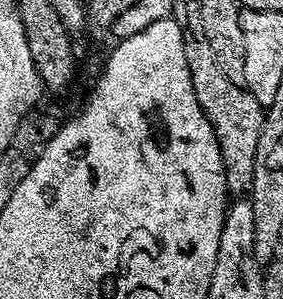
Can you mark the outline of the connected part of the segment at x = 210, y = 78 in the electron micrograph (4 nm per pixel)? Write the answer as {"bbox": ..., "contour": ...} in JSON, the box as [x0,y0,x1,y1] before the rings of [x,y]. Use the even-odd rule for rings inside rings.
{"bbox":[186,38,264,197],"contour":[[[187,38],[186,50],[193,56],[188,61],[192,93],[196,93],[196,101],[204,117],[208,117],[212,133],[216,133],[216,145],[220,145],[227,192],[234,197],[245,196],[252,185],[252,169],[256,165],[256,144],[260,142],[264,109],[260,101],[256,101],[256,97],[252,97],[252,93],[246,90],[245,86],[232,85],[232,81],[228,81],[228,77],[220,73],[220,65],[216,65],[213,58],[207,57],[210,55],[210,49],[206,39]]]}

